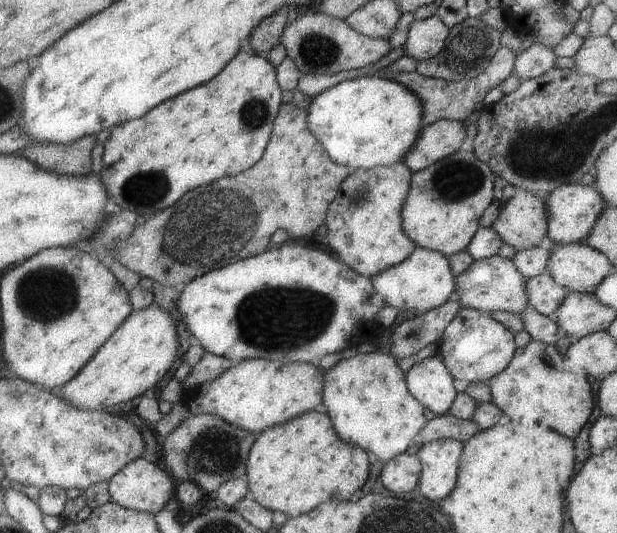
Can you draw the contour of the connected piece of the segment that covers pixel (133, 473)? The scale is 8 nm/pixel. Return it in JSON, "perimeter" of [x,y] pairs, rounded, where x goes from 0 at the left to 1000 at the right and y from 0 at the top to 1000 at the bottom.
{"perimeter":[[[230,856],[204,869],[196,882],[186,886],[175,902],[175,919],[183,942],[211,957],[253,964],[267,942],[282,934],[285,902],[271,886],[261,867],[241,867]]]}

